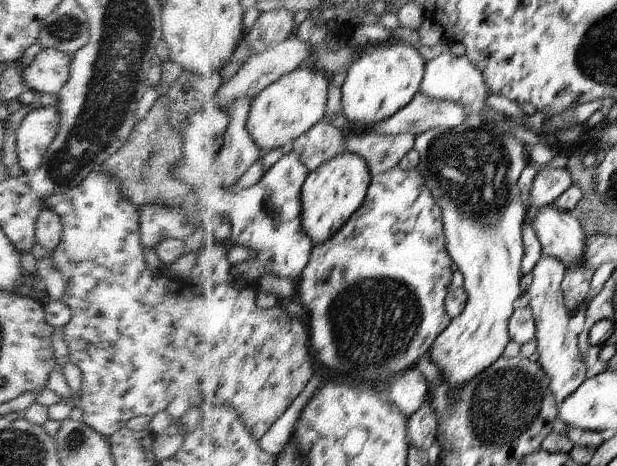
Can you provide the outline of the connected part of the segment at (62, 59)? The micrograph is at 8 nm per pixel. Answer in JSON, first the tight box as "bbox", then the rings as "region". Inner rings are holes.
{"bbox":[22,49,74,97],"region":[[[43,49],[22,72],[25,90],[32,90],[36,97],[57,93],[65,86],[70,75],[69,65],[74,54],[57,49]]]}

